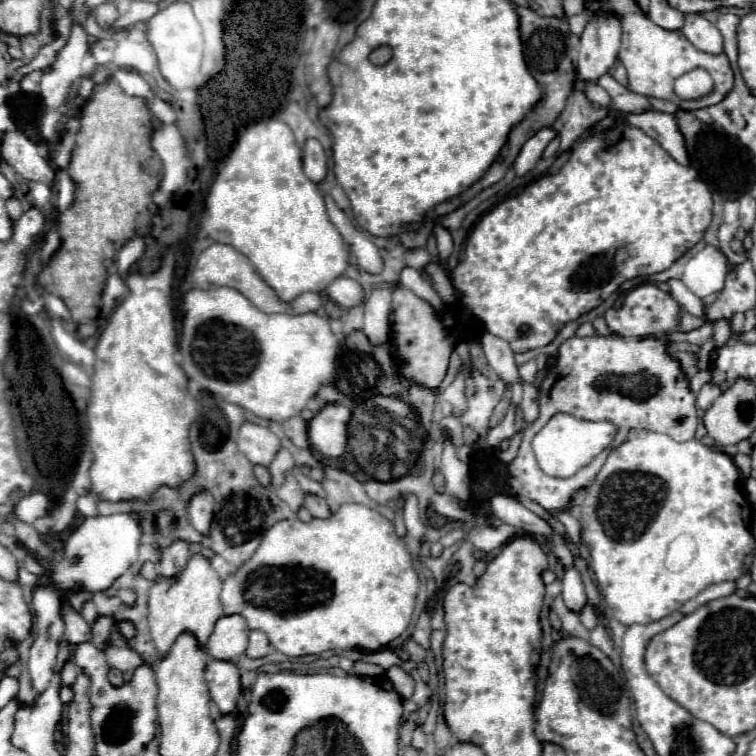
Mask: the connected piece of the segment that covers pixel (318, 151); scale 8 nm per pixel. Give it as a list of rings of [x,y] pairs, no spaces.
[[[307,139],[303,145],[303,171],[315,183],[321,183],[327,175],[327,157],[317,139]]]

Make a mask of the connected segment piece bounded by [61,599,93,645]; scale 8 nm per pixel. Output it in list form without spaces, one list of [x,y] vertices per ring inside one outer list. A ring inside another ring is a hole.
[[[63,599],[61,603],[61,617],[65,621],[65,639],[73,645],[83,643],[83,641],[91,641],[91,627],[89,623],[81,617],[81,613],[77,613],[71,603],[67,599]]]

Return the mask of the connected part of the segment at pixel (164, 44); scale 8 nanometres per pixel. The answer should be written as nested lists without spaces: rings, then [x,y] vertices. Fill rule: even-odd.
[[[177,1],[177,3],[171,3],[171,5],[159,9],[147,21],[147,39],[157,53],[161,75],[177,91],[197,85],[197,77],[201,71],[201,57],[203,57],[203,35],[201,35],[201,27],[199,27],[189,3]]]

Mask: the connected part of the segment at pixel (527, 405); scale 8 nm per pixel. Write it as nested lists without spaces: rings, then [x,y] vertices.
[[[525,383],[523,391],[523,401],[521,401],[521,411],[525,423],[533,423],[539,417],[539,407],[537,407],[537,387],[531,383]]]

